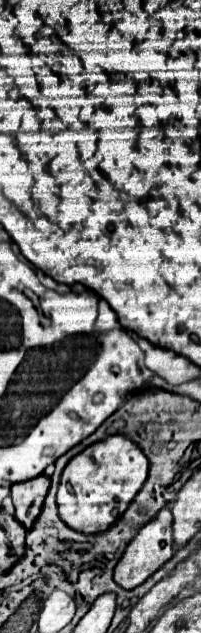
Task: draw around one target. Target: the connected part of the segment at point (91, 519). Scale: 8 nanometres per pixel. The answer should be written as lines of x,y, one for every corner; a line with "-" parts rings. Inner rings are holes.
115,434
85,448
63,470
57,492
59,518
77,532
99,534
109,530
133,502
135,494
147,480
149,462
141,448
127,436

